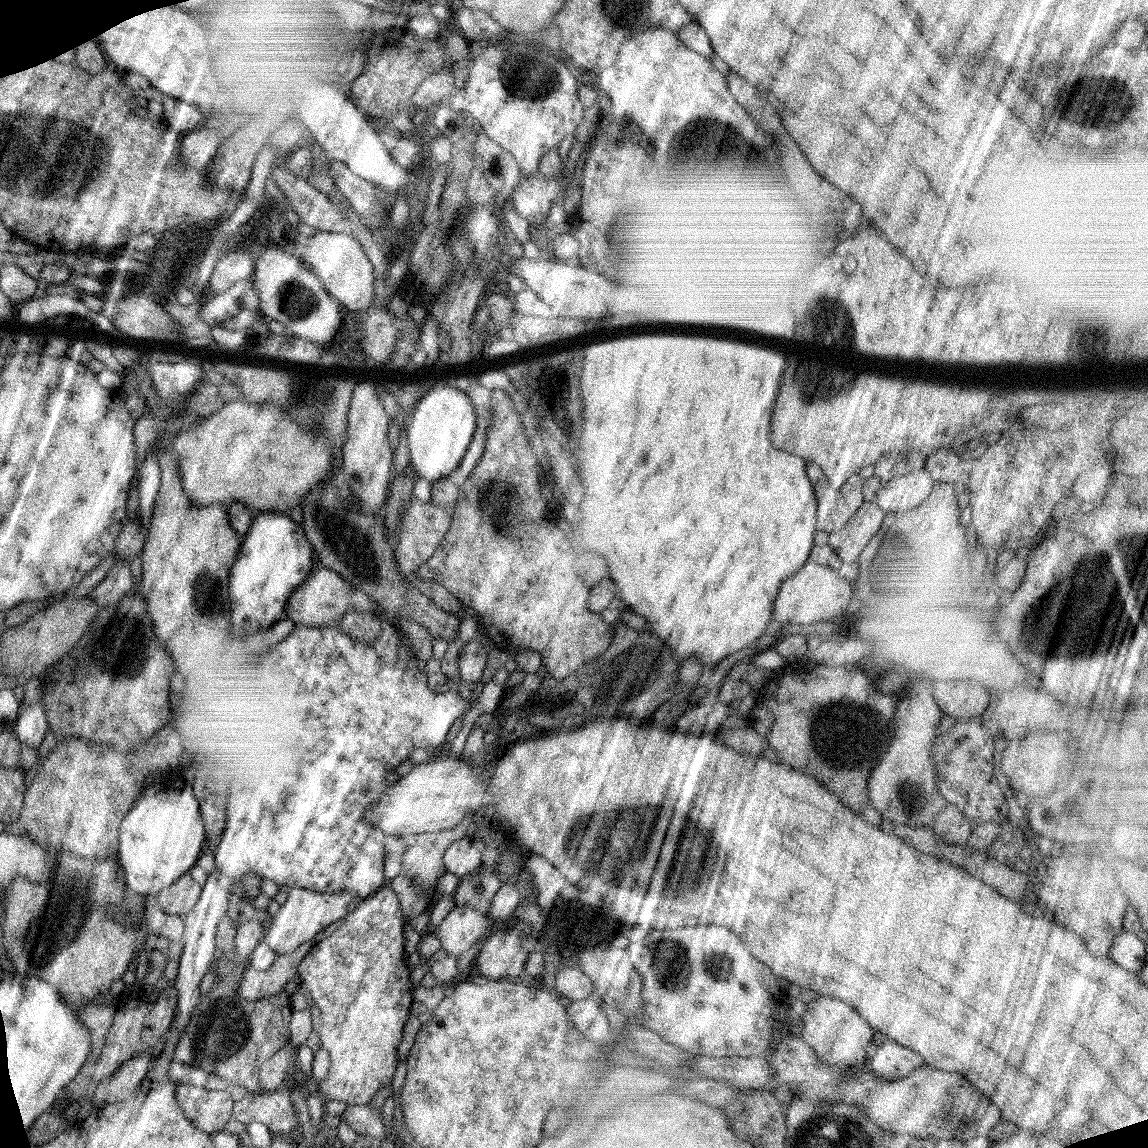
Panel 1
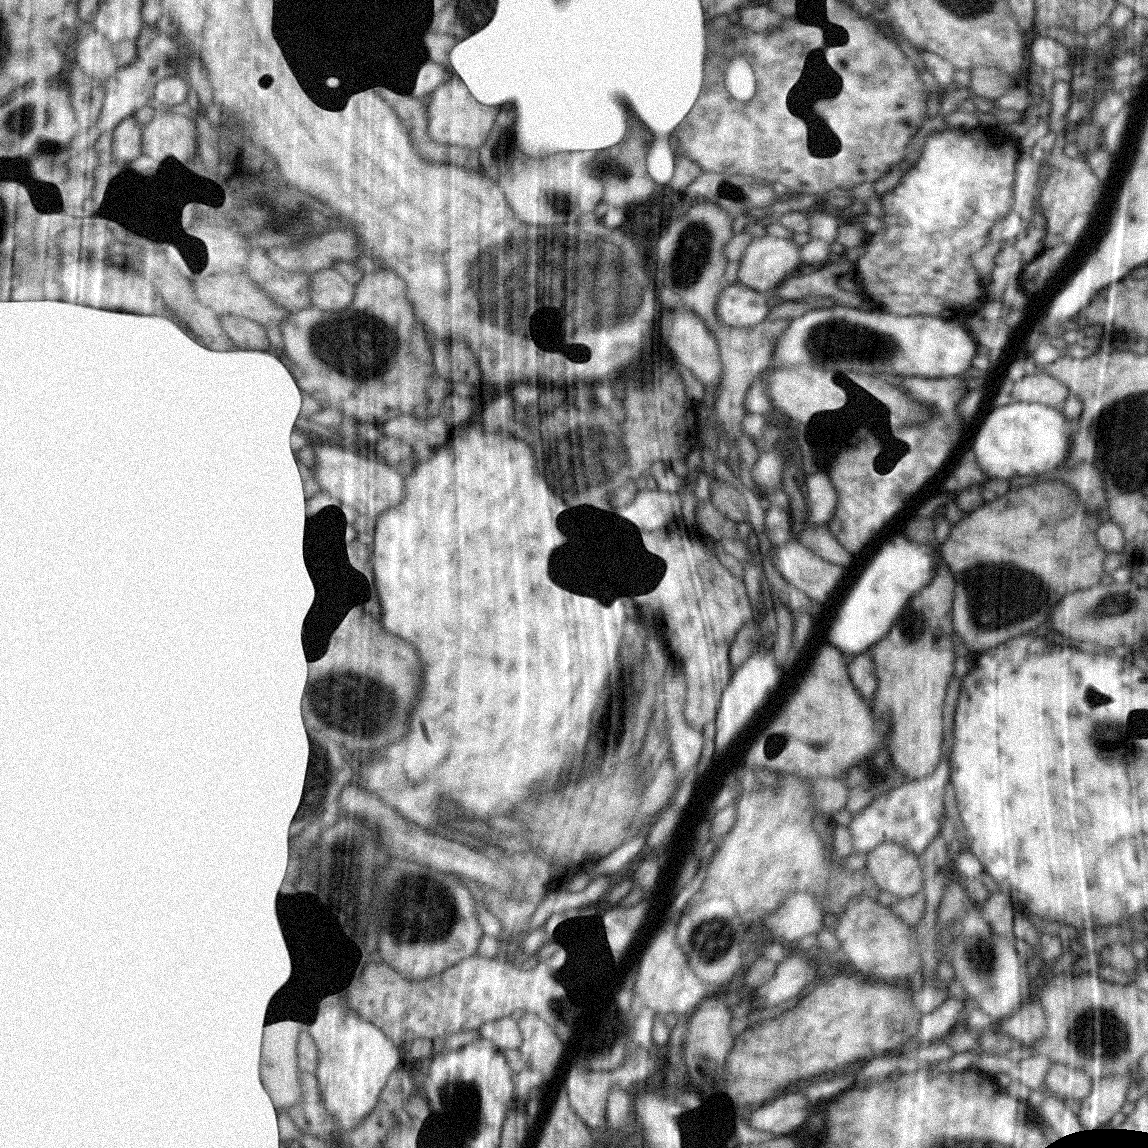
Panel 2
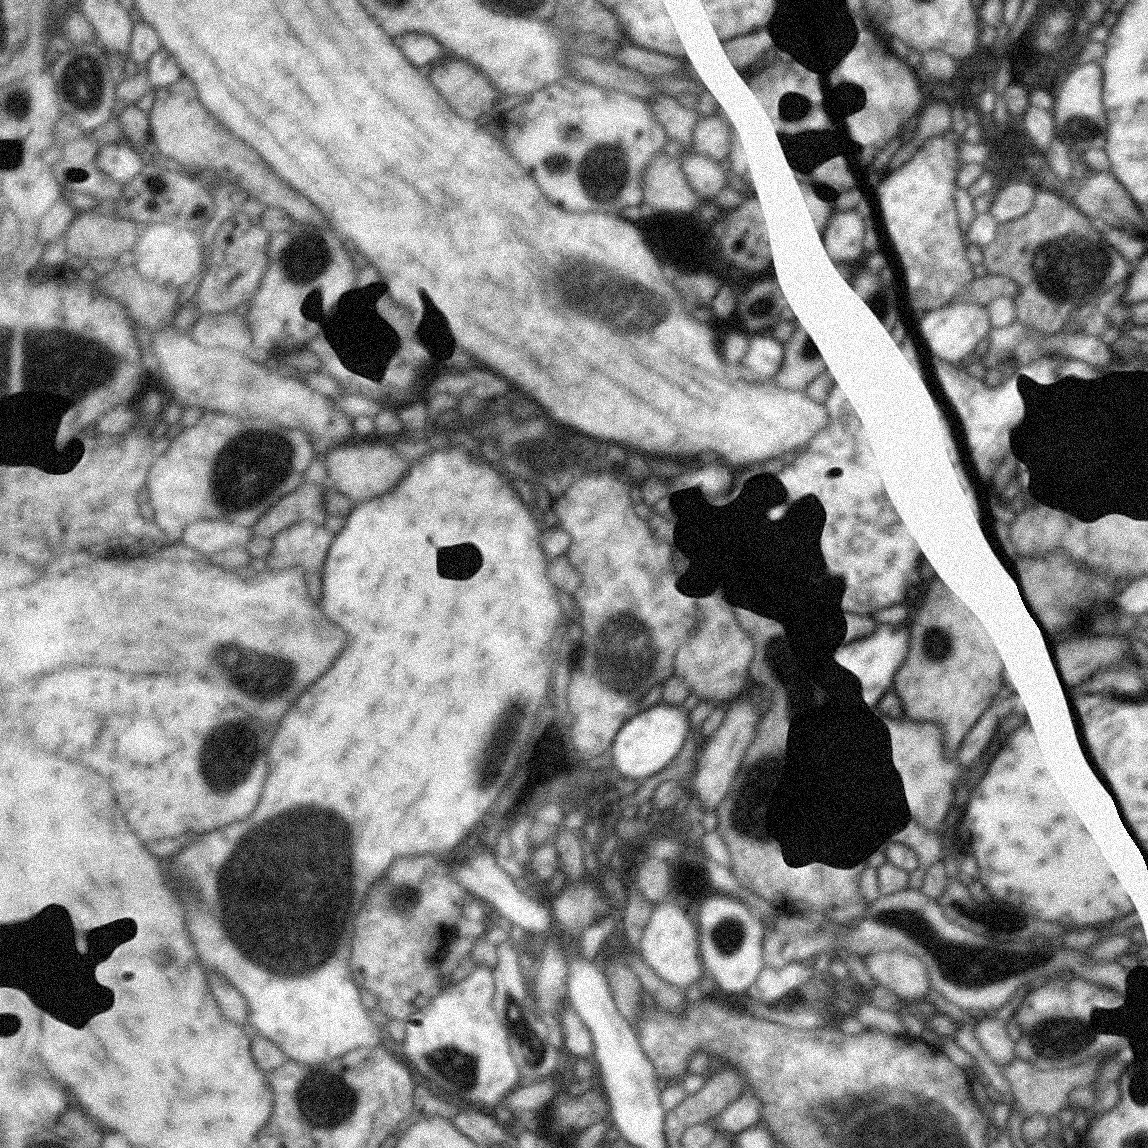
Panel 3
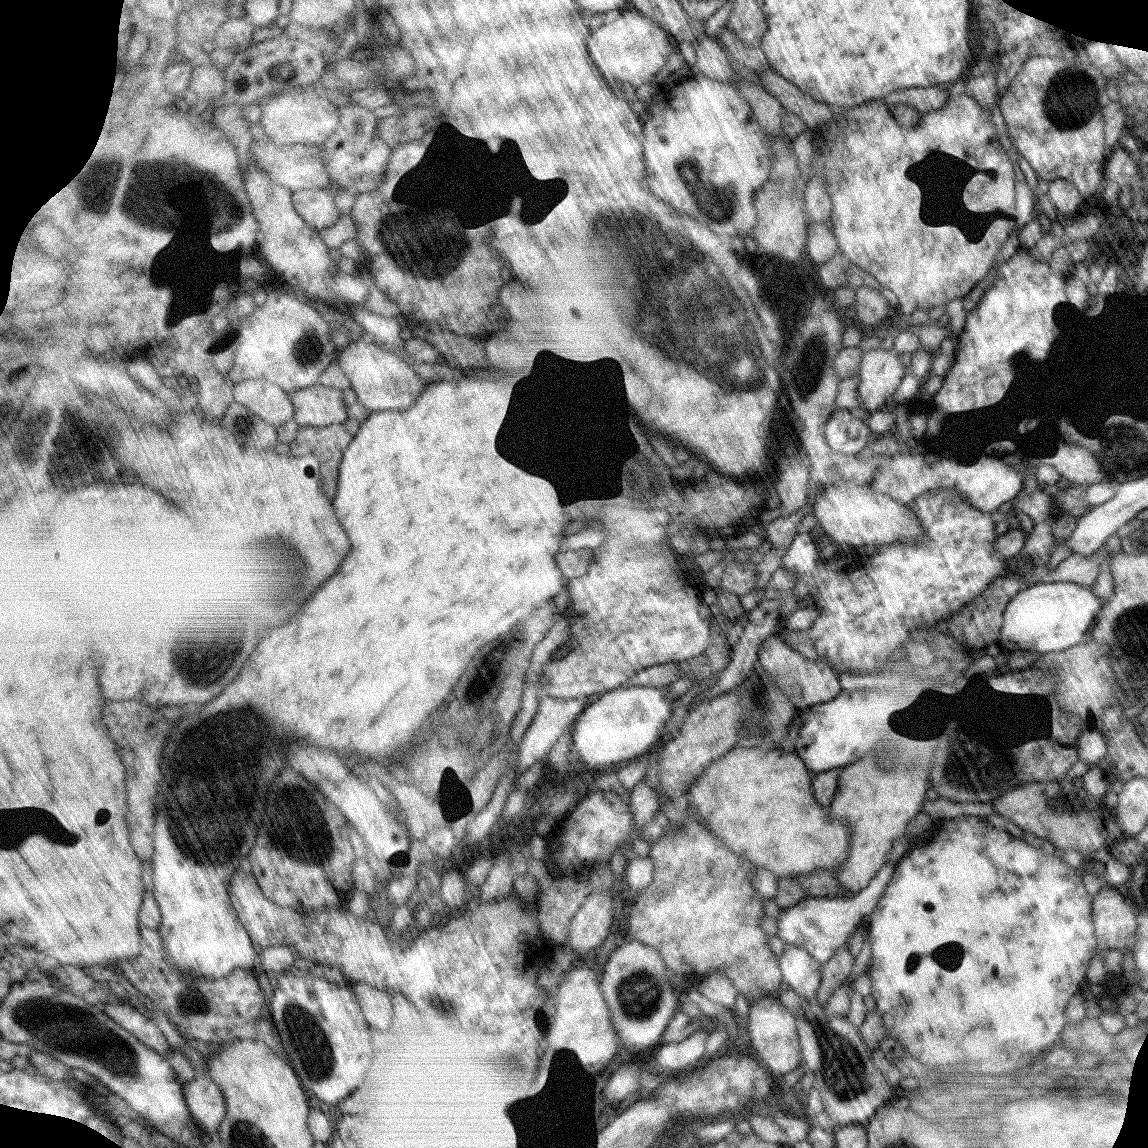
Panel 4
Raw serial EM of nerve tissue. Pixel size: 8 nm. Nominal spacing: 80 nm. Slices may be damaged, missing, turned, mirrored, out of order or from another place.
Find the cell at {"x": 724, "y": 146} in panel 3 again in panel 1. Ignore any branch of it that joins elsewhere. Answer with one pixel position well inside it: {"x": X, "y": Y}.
{"x": 588, "y": 1019}

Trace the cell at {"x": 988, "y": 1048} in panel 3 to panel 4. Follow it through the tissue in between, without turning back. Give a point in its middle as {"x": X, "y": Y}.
{"x": 850, "y": 1143}

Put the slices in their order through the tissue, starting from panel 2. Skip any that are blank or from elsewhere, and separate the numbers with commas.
2, 4, 1, 3

